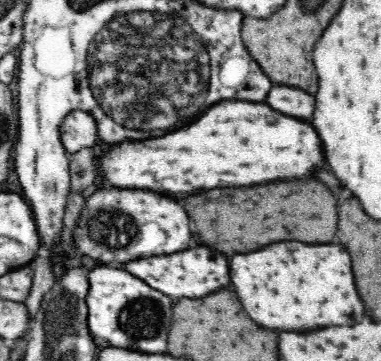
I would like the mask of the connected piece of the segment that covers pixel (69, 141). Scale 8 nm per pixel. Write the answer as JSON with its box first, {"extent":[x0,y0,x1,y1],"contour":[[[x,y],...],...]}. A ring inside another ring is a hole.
{"extent":[60,110,97,153],"contour":[[[73,110],[60,126],[62,145],[69,153],[75,153],[94,145],[97,137],[97,123],[89,112]]]}

